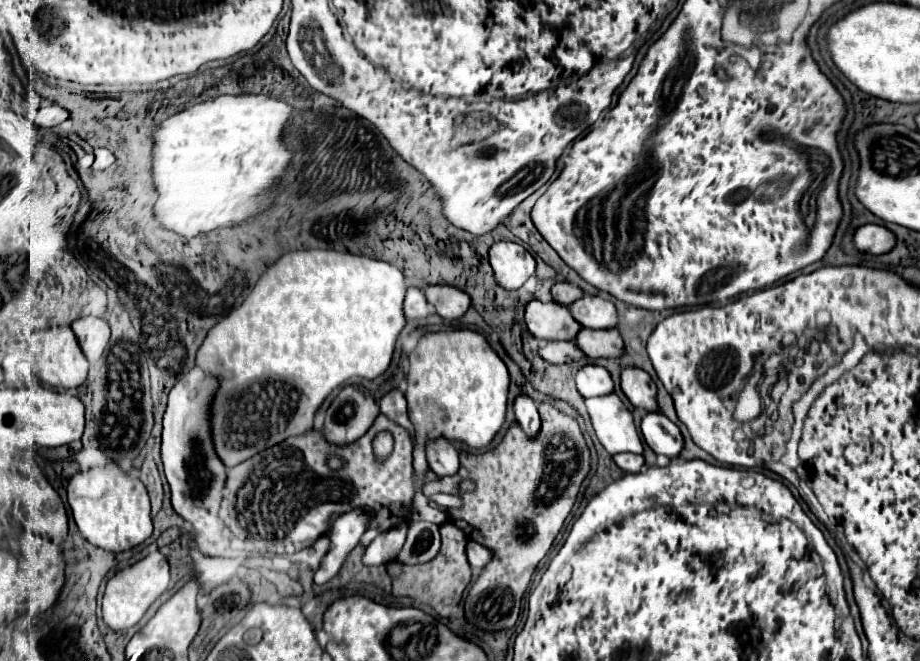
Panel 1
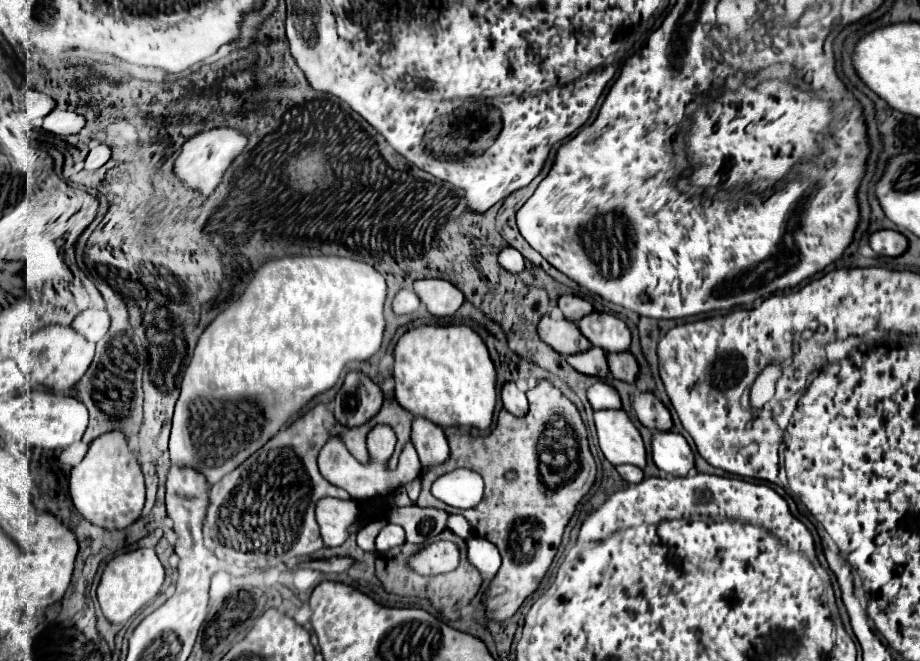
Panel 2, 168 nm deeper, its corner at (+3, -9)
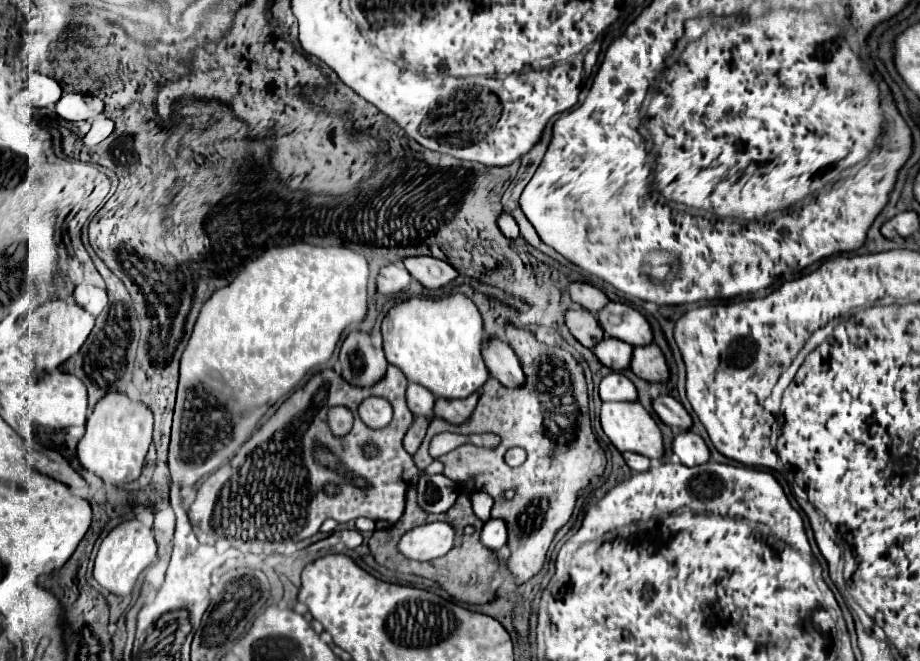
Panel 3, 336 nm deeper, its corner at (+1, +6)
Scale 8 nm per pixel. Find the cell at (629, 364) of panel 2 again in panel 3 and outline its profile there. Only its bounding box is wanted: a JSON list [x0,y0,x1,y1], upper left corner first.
[630,345,670,383]

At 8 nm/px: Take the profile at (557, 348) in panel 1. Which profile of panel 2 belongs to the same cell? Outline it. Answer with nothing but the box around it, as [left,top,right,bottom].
[566,348,608,378]

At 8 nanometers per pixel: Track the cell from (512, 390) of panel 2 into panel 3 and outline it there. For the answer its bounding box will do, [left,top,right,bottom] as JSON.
[482,335,524,387]

